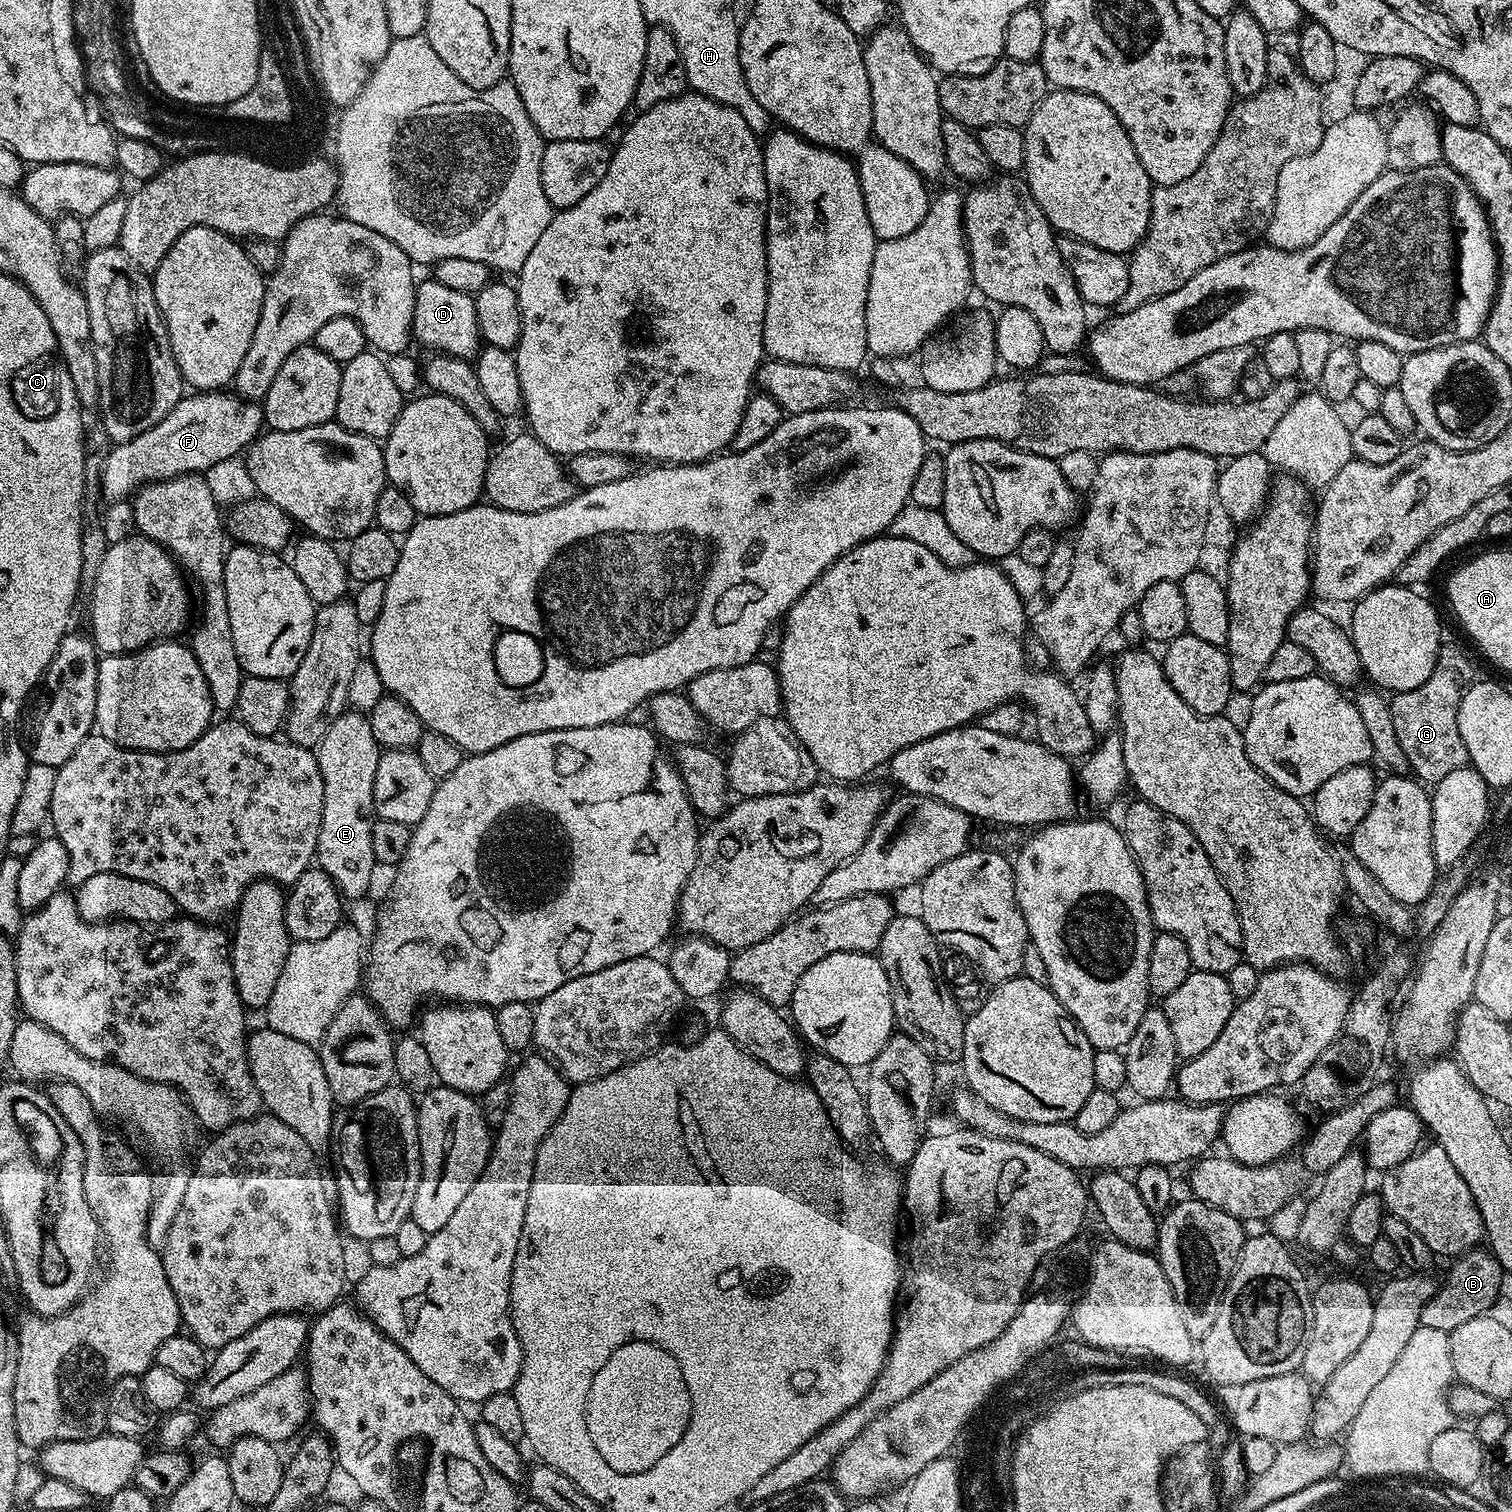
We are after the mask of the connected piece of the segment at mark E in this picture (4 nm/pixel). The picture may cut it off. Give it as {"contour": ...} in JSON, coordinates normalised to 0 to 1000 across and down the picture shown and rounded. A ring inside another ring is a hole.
{"contour":[[[228,470],[216,483],[208,495],[209,503],[213,509],[213,546],[210,549],[210,560],[208,571],[218,581],[222,583],[226,593],[228,596],[238,595],[246,585],[246,576],[250,574],[247,565],[247,552],[246,544],[249,540],[247,533],[247,512],[250,512],[250,504],[253,495],[247,488],[243,473],[235,470]]]}

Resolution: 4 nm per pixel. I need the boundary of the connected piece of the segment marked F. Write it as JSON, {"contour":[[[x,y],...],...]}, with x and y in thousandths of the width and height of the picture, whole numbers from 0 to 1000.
{"contour":[[[132,258],[127,261],[130,262],[122,261],[116,267],[115,271],[112,271],[112,274],[107,276],[107,279],[91,287],[91,290],[86,290],[83,292],[76,294],[72,298],[66,314],[66,325],[68,330],[71,332],[81,331],[87,329],[95,321],[100,320],[101,317],[135,313],[139,308],[147,306],[147,304],[158,302],[173,288],[175,282],[175,271],[170,265],[162,265],[161,262],[151,259],[151,258]]]}

